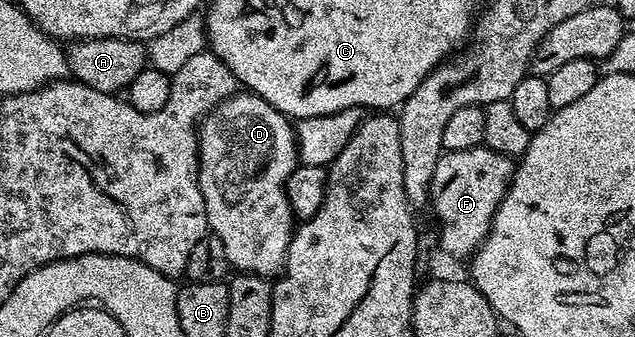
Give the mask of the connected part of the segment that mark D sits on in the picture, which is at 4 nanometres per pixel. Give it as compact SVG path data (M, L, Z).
M238 91L225 101L220 101L210 113L206 113L201 118L201 124L197 126L197 182L199 191L203 195L203 203L207 207L207 219L212 236L219 238L223 243L223 247L227 251L227 259L234 270L254 273L270 279L276 278L284 270L285 256L295 228L295 214L285 194L285 181L296 171L298 164L297 135L290 118L284 117L278 109L271 107L271 103L267 103L262 97L256 97L248 91Z

